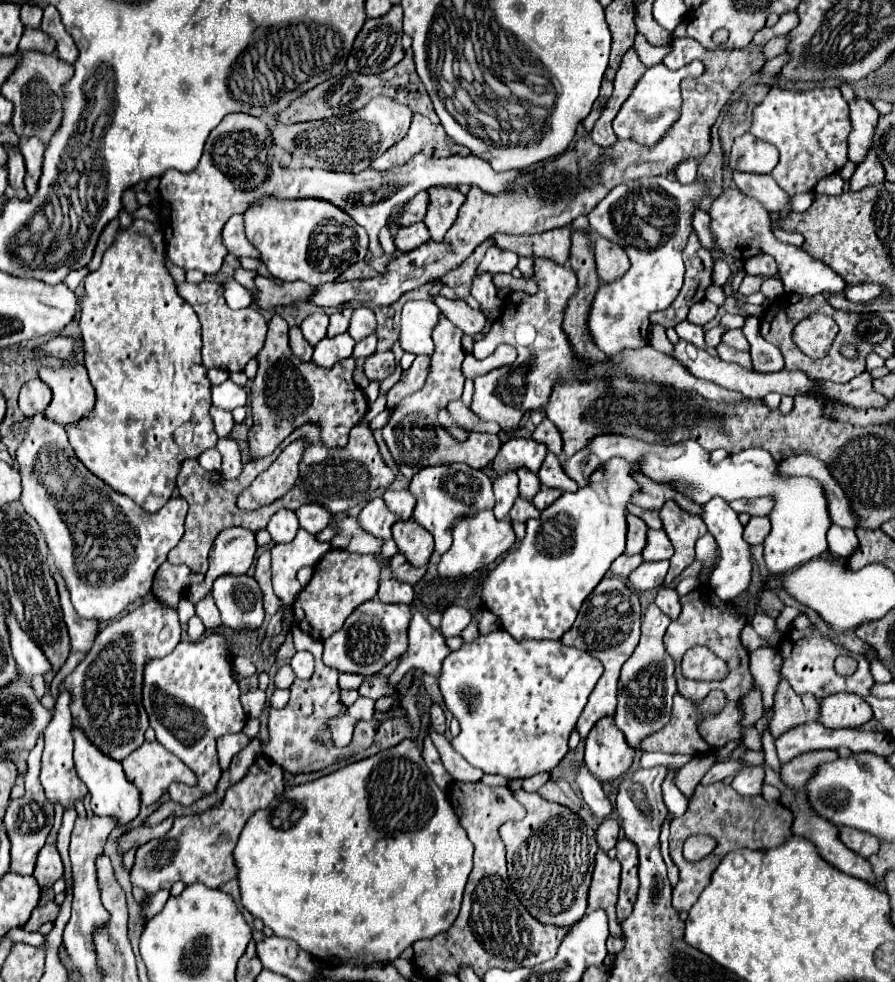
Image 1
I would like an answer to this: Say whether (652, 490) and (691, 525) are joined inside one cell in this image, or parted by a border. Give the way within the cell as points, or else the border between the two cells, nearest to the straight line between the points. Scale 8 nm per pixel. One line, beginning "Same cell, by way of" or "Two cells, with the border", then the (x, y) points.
Two cells, with the border (659, 512), (666, 501), (674, 500), (685, 508), (686, 511), (700, 515)

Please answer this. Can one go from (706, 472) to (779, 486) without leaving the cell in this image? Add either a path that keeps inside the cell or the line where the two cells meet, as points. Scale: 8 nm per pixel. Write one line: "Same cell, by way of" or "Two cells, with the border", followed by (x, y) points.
Same cell, by way of (742, 475)

